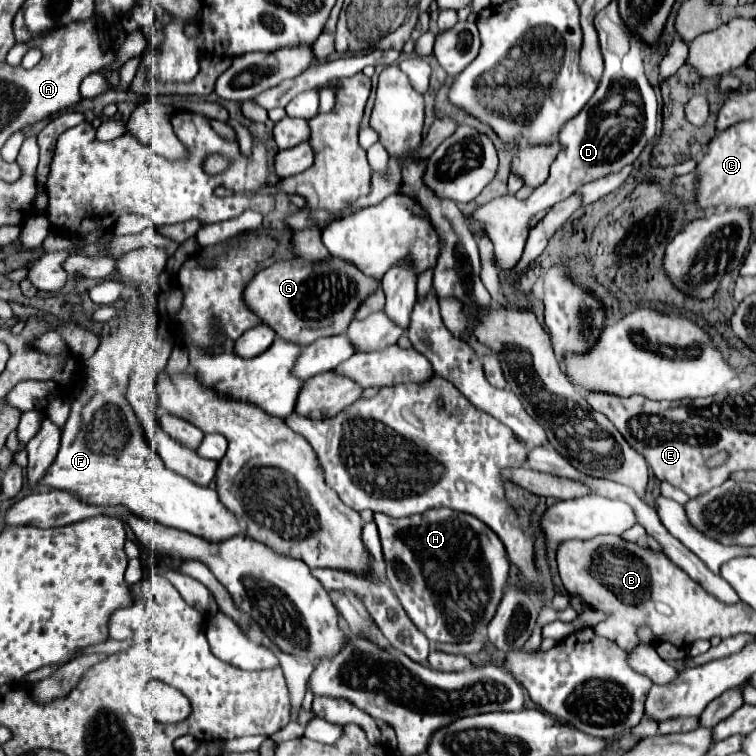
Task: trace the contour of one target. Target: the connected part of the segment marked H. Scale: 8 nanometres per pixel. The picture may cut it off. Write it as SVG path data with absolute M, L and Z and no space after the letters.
M435 508L409 518L391 518L377 512L375 524L381 534L387 578L413 624L427 634L429 640L437 642L483 640L487 636L487 624L501 602L509 574L507 552L497 534L485 528L475 516L453 512L451 508Z

